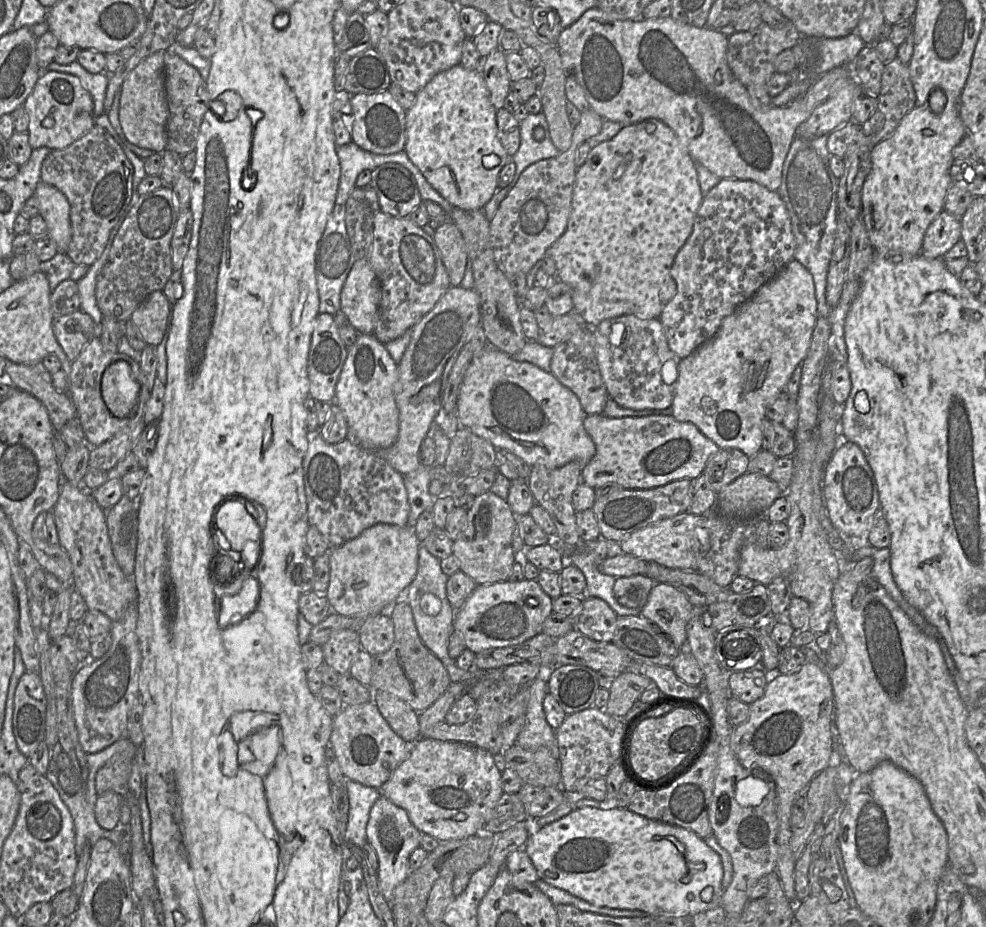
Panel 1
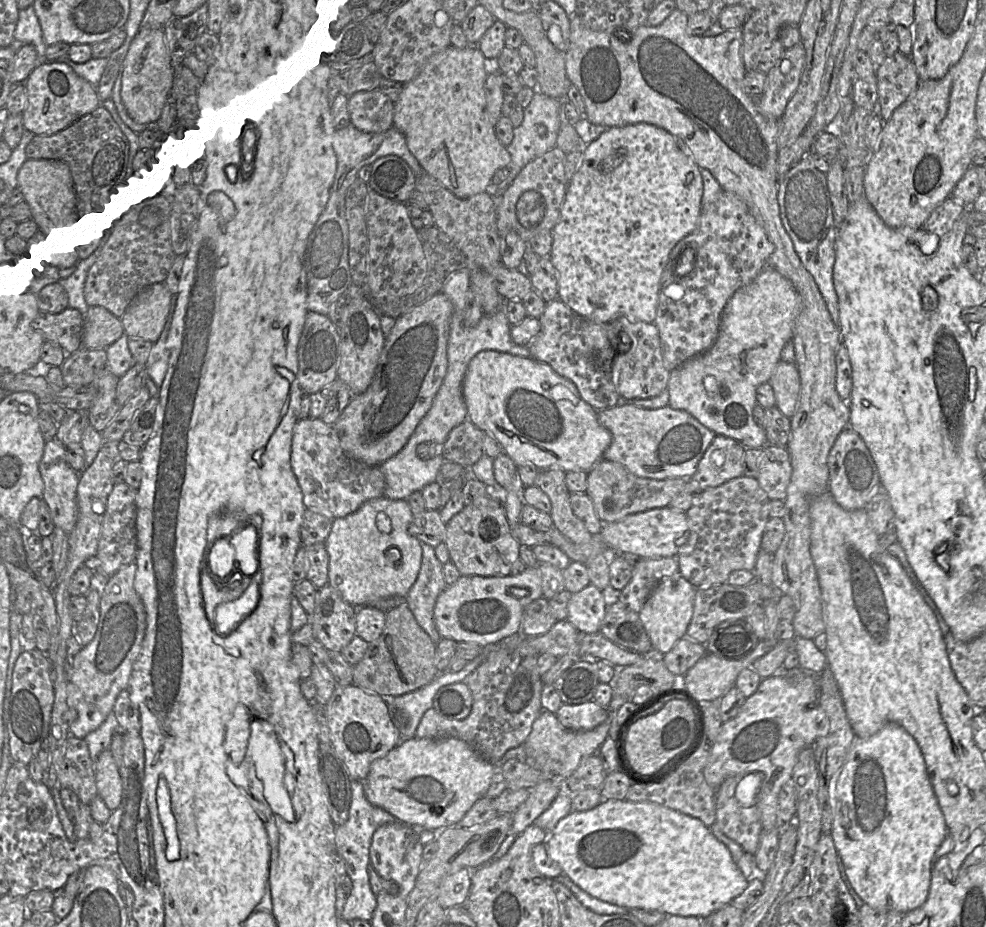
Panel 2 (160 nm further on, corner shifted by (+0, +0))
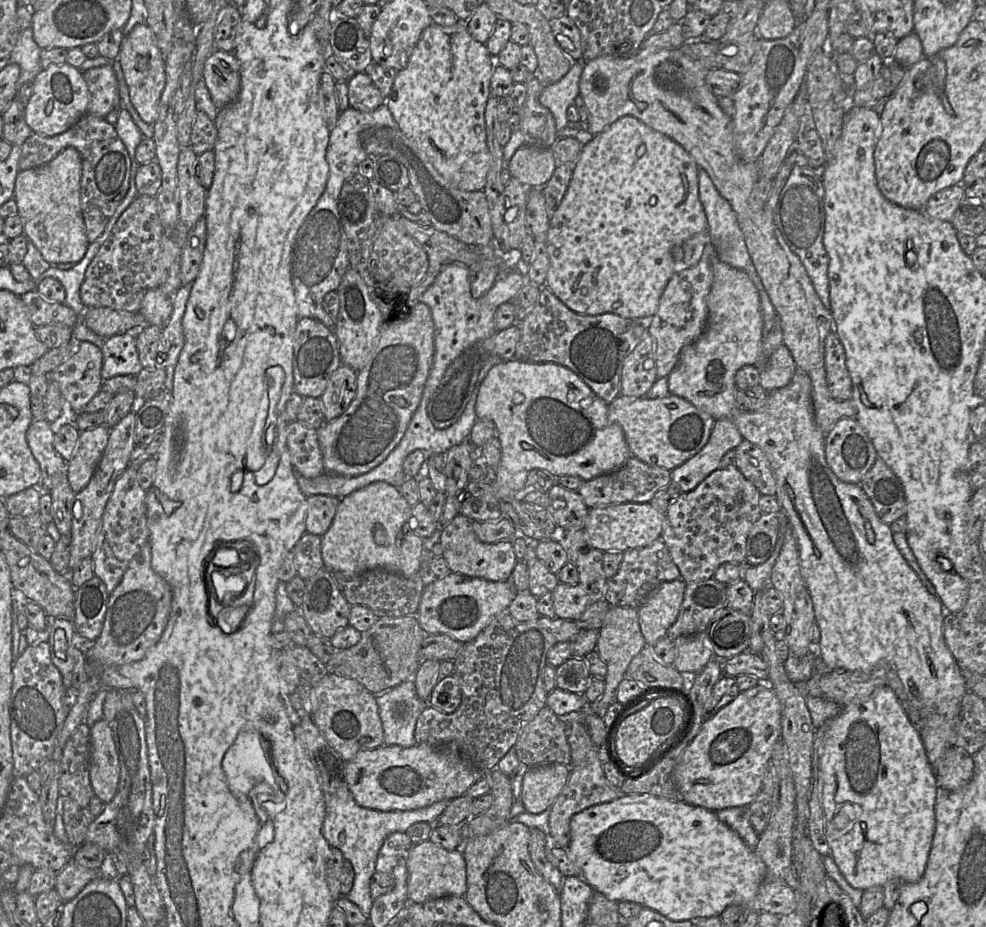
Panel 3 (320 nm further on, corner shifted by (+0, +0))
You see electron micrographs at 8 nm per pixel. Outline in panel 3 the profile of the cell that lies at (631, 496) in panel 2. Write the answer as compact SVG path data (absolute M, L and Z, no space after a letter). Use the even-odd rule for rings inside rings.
M630 457L619 469L597 476L591 480L583 481L577 492L585 505L592 509L627 502L649 503L661 488L670 483L671 476L669 470L649 465L635 457Z

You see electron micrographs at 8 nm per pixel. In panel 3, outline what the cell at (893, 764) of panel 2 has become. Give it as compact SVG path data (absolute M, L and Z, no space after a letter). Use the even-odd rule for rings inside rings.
M880 686L868 697L854 701L846 707L841 708L840 713L830 721L823 748L823 755L821 757L820 776L822 803L825 813L825 832L830 846L830 855L846 881L853 888L862 891L874 886L884 887L884 885L892 879L900 879L903 883L918 882L926 870L935 834L935 807L938 799L938 784L933 767L929 763L920 733L910 721L897 695L890 686ZM838 813L844 813L849 817L849 822L842 829L835 828L833 824L833 819Z

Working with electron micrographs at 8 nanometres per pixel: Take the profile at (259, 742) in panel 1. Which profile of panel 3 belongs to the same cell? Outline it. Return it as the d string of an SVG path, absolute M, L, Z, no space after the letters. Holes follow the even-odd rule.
M245 731L238 734L233 744L222 759L222 767L233 792L242 792L249 796L252 805L262 823L267 820L267 815L259 806L257 795L265 792L274 792L277 787L273 771L268 761L268 755L261 747L260 735L254 731Z

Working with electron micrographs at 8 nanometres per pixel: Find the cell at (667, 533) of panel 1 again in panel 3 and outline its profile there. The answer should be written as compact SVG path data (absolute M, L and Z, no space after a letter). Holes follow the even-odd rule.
M627 502L589 509L584 533L589 544L602 551L620 551L642 548L661 538L665 514L650 503Z

